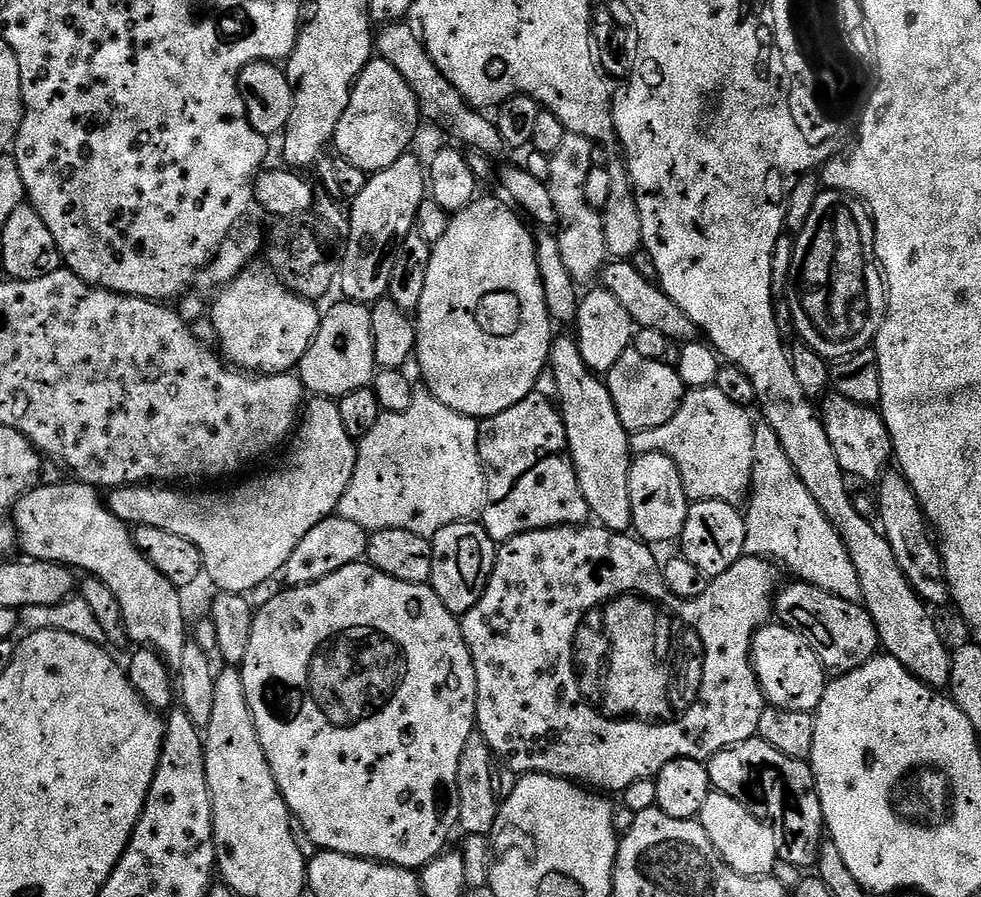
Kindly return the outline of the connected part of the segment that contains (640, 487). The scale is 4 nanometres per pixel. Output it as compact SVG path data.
M666 454L636 456L630 470L630 510L632 528L639 539L649 545L668 544L679 541L684 532L690 501L682 486L678 466L666 458Z

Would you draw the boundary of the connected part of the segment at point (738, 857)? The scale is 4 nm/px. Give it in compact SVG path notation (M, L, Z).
M713 790L709 792L706 802L702 802L698 819L706 834L710 834L710 842L714 842L718 854L738 874L771 876L775 873L778 857L774 830L750 810L746 810L742 802Z

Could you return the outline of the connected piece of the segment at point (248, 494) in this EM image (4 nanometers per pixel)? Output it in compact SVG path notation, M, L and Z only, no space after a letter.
M312 398L307 401L291 444L292 449L281 468L274 469L268 477L248 480L229 492L175 492L172 489L175 487L157 486L155 483L129 484L126 488L109 491L106 503L124 524L141 528L154 526L178 534L178 538L186 538L186 542L194 542L198 554L202 554L206 576L217 584L215 587L219 591L247 594L254 590L254 586L262 586L262 582L283 573L285 562L290 554L294 554L294 546L298 546L298 542L302 542L318 522L339 509L342 494L346 494L346 486L350 486L350 478L354 478L358 444L350 434L346 434L340 406L335 399Z

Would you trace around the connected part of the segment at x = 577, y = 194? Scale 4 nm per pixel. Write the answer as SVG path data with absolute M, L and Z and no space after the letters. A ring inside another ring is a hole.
M568 132L558 145L558 150L554 150L550 157L550 178L546 182L556 211L558 247L562 249L566 270L570 270L577 282L592 280L595 276L597 279L610 260L603 215L594 206L590 206L590 202L586 202L586 174L590 174L594 167L593 147L592 141L582 138L582 134Z

